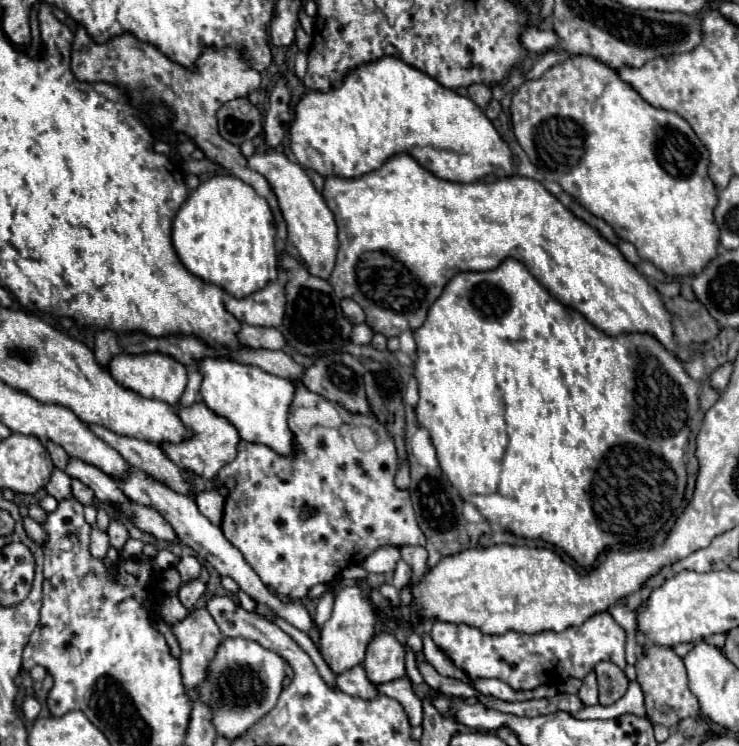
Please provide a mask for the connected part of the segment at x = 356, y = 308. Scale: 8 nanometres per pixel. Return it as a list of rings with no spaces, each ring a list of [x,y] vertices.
[[[345,298],[345,300],[341,302],[341,308],[343,308],[343,316],[345,316],[351,324],[361,324],[361,322],[365,322],[365,312],[363,312],[363,308],[361,308],[357,302]]]

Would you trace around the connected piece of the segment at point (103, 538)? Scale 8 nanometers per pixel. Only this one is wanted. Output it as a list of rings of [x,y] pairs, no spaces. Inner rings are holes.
[[[97,524],[91,526],[91,552],[93,556],[105,556],[109,550],[109,534],[107,530],[97,528]]]

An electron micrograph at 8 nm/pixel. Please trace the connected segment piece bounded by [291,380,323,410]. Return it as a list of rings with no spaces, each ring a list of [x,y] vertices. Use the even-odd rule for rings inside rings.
[[[295,380],[295,398],[293,398],[293,404],[291,404],[291,410],[299,408],[299,406],[313,406],[315,402],[321,402],[323,398],[315,392],[309,392],[301,380]]]

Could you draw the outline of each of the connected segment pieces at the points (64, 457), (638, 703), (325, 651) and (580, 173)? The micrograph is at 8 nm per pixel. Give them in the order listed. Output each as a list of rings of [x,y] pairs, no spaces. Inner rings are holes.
[[[47,440],[47,450],[49,450],[49,456],[51,456],[51,460],[53,460],[53,464],[57,468],[65,468],[69,464],[71,456],[61,446],[57,446],[57,444],[53,444],[53,442]]]
[[[631,682],[625,696],[621,700],[617,700],[611,706],[585,706],[583,710],[573,714],[579,720],[585,718],[617,718],[621,714],[637,714],[637,716],[645,716],[645,702],[643,702],[643,692],[639,688],[637,682]]]
[[[341,586],[335,596],[335,606],[329,620],[321,626],[319,652],[335,674],[341,674],[363,662],[369,640],[375,636],[377,612],[371,598],[359,586]]]
[[[573,56],[573,58],[565,60],[563,64],[549,68],[541,78],[523,82],[511,100],[511,124],[513,124],[513,132],[515,132],[517,142],[527,152],[527,156],[535,160],[537,168],[541,168],[541,172],[545,174],[547,180],[559,182],[561,188],[567,194],[571,194],[583,208],[587,208],[593,216],[603,218],[615,230],[615,234],[621,240],[627,240],[637,248],[637,254],[643,260],[649,260],[659,270],[663,270],[667,276],[691,278],[691,276],[699,274],[715,258],[715,248],[719,244],[719,232],[717,232],[717,226],[713,222],[713,208],[717,204],[717,194],[715,194],[715,186],[711,184],[711,180],[707,176],[707,164],[709,164],[707,148],[699,142],[693,128],[679,114],[655,108],[649,102],[645,102],[639,96],[639,92],[635,92],[629,84],[625,84],[617,76],[617,72],[611,70],[607,64],[601,64],[599,60],[595,60],[591,56]]]

